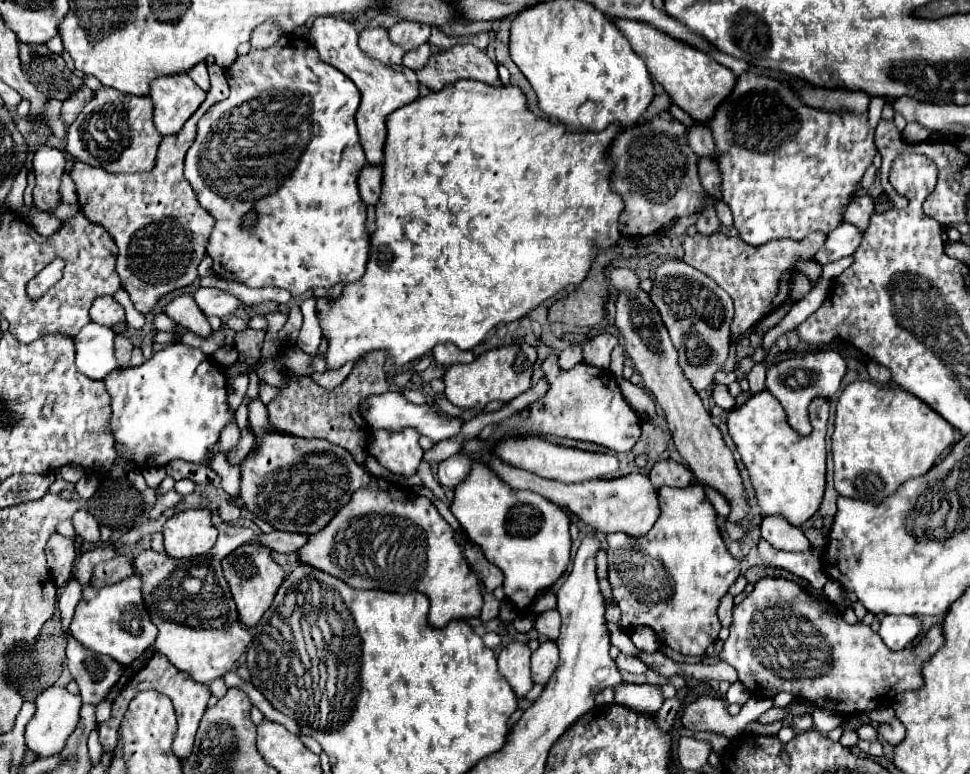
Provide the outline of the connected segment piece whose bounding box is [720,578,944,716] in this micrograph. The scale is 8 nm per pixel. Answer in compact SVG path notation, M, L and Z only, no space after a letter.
M762 578L754 584L754 590L734 606L734 620L730 624L730 636L724 642L720 660L734 666L740 682L752 696L772 698L778 692L790 692L804 700L830 702L832 710L840 716L872 710L882 704L880 698L896 698L908 690L920 690L924 684L922 666L944 646L942 626L932 626L916 644L904 650L888 650L878 634L862 624L848 624L836 606L828 600L814 598L804 592L796 582L786 578Z

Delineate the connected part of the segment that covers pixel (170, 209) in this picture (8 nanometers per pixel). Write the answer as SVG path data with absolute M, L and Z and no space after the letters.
M210 64L208 72L212 86L206 100L178 134L162 138L156 166L150 172L110 174L84 162L76 162L70 170L70 178L74 172L80 210L88 220L102 224L118 246L116 272L120 276L120 286L130 294L130 300L140 312L152 310L160 296L184 288L198 278L196 268L206 254L206 244L216 224L216 220L200 206L184 178L184 156L196 140L198 120L228 94L224 70Z

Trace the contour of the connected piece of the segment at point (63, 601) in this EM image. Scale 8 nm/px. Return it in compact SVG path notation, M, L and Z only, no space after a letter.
M70 578L70 582L66 582L66 586L62 588L60 600L58 600L58 608L60 608L60 614L62 614L62 628L64 628L66 634L68 634L68 626L70 626L74 608L80 602L80 598L82 598L82 586L76 578Z

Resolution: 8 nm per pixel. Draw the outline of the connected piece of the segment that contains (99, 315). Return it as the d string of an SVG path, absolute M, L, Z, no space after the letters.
M102 296L92 302L90 318L102 326L114 326L124 320L124 310L118 306L118 302L114 302L112 296Z

